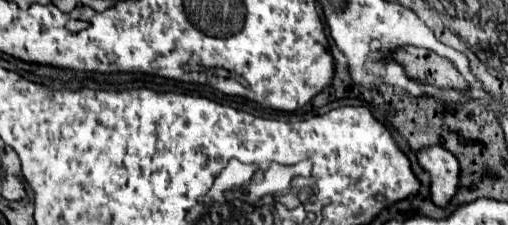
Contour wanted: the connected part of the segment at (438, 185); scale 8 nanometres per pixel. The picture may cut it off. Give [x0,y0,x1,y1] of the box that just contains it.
[419,146,459,208]

